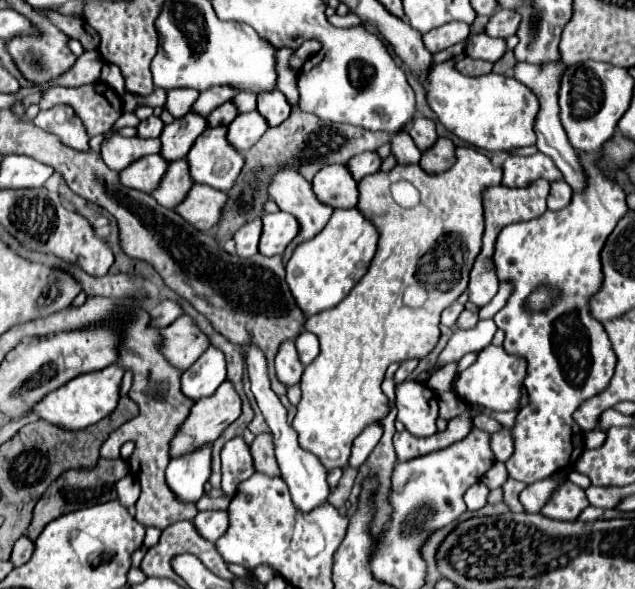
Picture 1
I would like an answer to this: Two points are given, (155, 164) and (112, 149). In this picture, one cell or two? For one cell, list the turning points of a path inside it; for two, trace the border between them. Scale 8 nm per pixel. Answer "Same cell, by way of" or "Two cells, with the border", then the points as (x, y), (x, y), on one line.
Two cells, with the border (119, 172), (127, 169), (132, 163), (139, 161), (142, 157), (161, 154)

